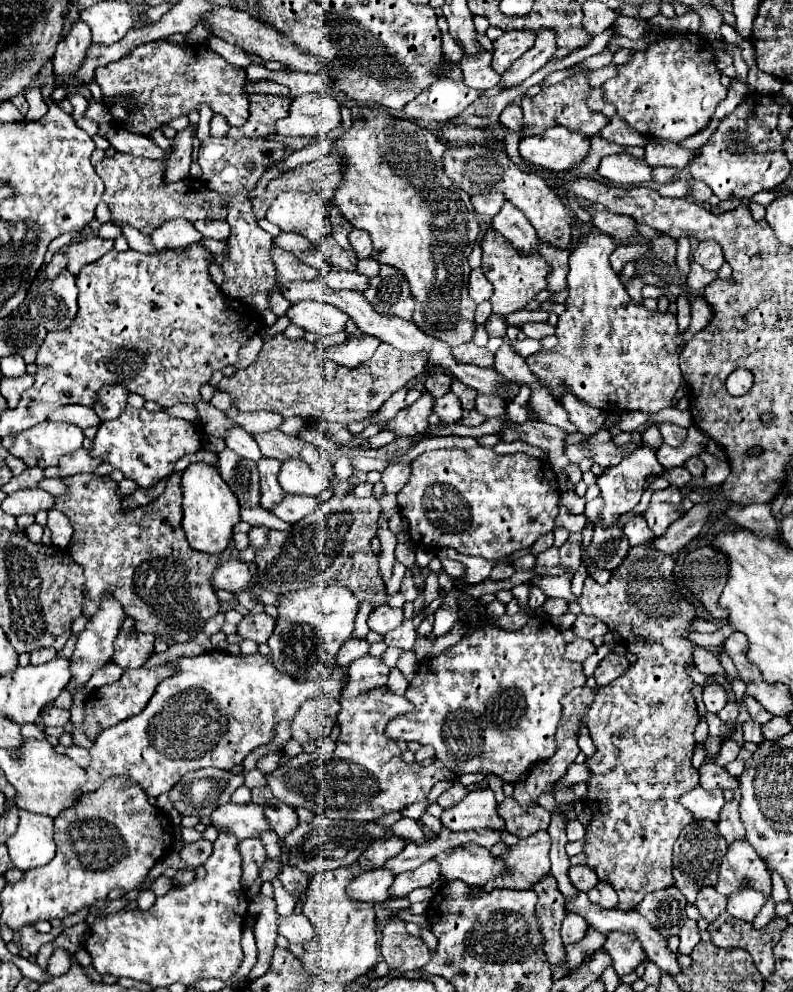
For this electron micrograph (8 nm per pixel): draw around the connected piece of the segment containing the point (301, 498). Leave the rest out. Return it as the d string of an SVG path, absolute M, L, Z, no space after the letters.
M285 495L285 499L273 509L273 513L283 519L285 523L297 523L309 513L313 513L319 507L319 501L315 497L307 495Z

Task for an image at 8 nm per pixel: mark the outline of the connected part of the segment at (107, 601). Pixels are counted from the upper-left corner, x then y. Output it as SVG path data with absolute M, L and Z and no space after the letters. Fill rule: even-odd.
M111 595L109 597L103 597L101 601L101 607L99 607L99 613L95 613L89 623L85 625L85 631L77 637L77 643L75 643L75 651L71 655L71 683L67 685L67 691L75 693L75 689L81 685L85 687L85 683L91 679L93 671L103 667L105 663L111 661L111 655L113 655L113 641L117 639L119 635L119 629L125 621L125 613L123 613L123 607L119 605L119 601L115 601Z

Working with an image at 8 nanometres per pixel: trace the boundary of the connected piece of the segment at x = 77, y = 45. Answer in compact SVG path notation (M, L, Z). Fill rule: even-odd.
M81 19L73 21L67 35L57 45L57 51L55 51L55 57L53 57L55 73L59 77L63 77L65 81L71 81L75 71L81 67L81 63L85 59L85 51L89 49L89 45L91 45L89 25Z

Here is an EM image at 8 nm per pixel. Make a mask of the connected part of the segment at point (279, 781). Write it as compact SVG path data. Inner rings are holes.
M377 687L369 693L363 693L361 697L355 699L341 699L341 711L337 717L337 723L341 727L341 735L337 739L337 749L333 755L317 755L317 753L299 753L295 757L291 757L287 763L279 765L273 773L265 775L267 777L267 787L273 791L273 797L283 801L285 805L291 807L305 807L309 811L313 811L315 815L321 815L321 791L325 797L329 797L329 803L335 805L333 809L325 809L325 815L331 819L349 819L349 821L373 821L379 815L385 813L393 813L393 811L401 811L403 807L417 803L417 801L425 801L431 787L439 781L455 781L457 777L451 775L447 769L443 769L443 765L439 765L439 761L433 761L433 765L423 767L419 763L407 765L401 759L401 751L397 747L395 741L391 741L389 737L385 737L385 727L387 723L399 715L399 713L407 713L411 709L411 705L407 703L405 697L393 695L387 691L387 687Z

